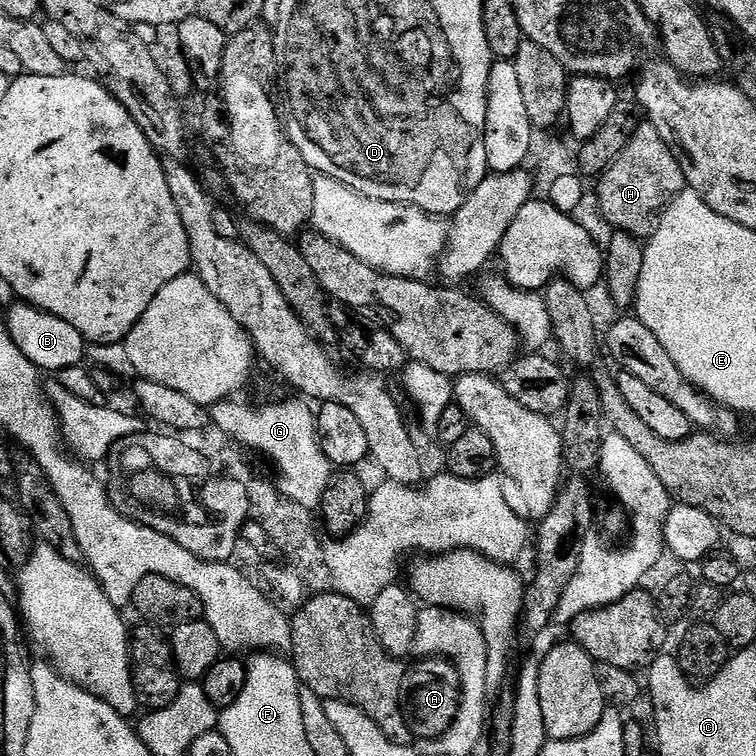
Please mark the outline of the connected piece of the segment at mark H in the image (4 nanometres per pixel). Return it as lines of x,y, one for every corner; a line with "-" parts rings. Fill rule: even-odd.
642,122
630,138
626,150
618,154
611,168
601,172
595,185
600,199
601,212
606,222
617,232
625,232
637,238
647,238
656,230
658,217
668,203
685,191
684,175
678,158
666,146
662,134
653,124

